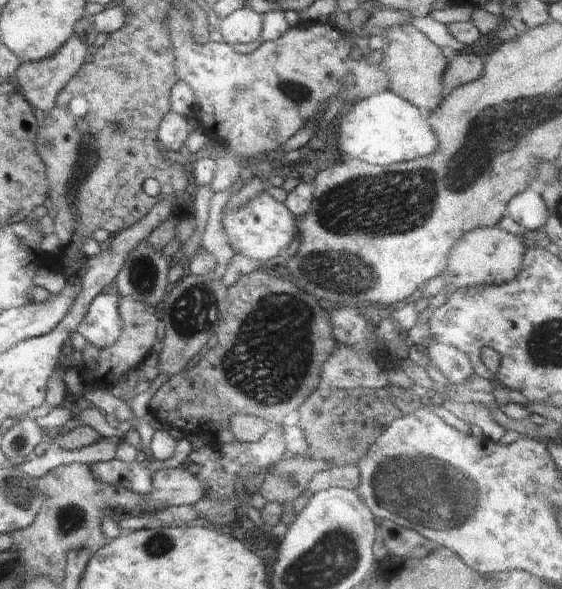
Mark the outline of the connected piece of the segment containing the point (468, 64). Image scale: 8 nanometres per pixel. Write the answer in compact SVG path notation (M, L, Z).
M460 54L449 63L443 75L444 92L452 92L456 88L478 81L482 77L484 58L475 54Z

